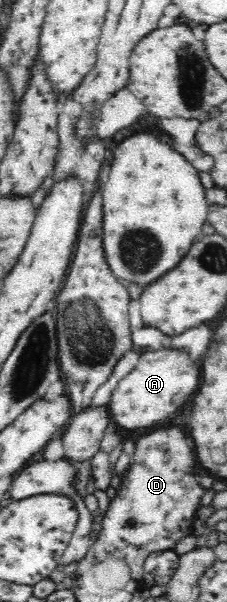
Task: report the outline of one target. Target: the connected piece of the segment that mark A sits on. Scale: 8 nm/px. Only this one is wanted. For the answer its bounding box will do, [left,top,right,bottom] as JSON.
[108,348,201,429]

